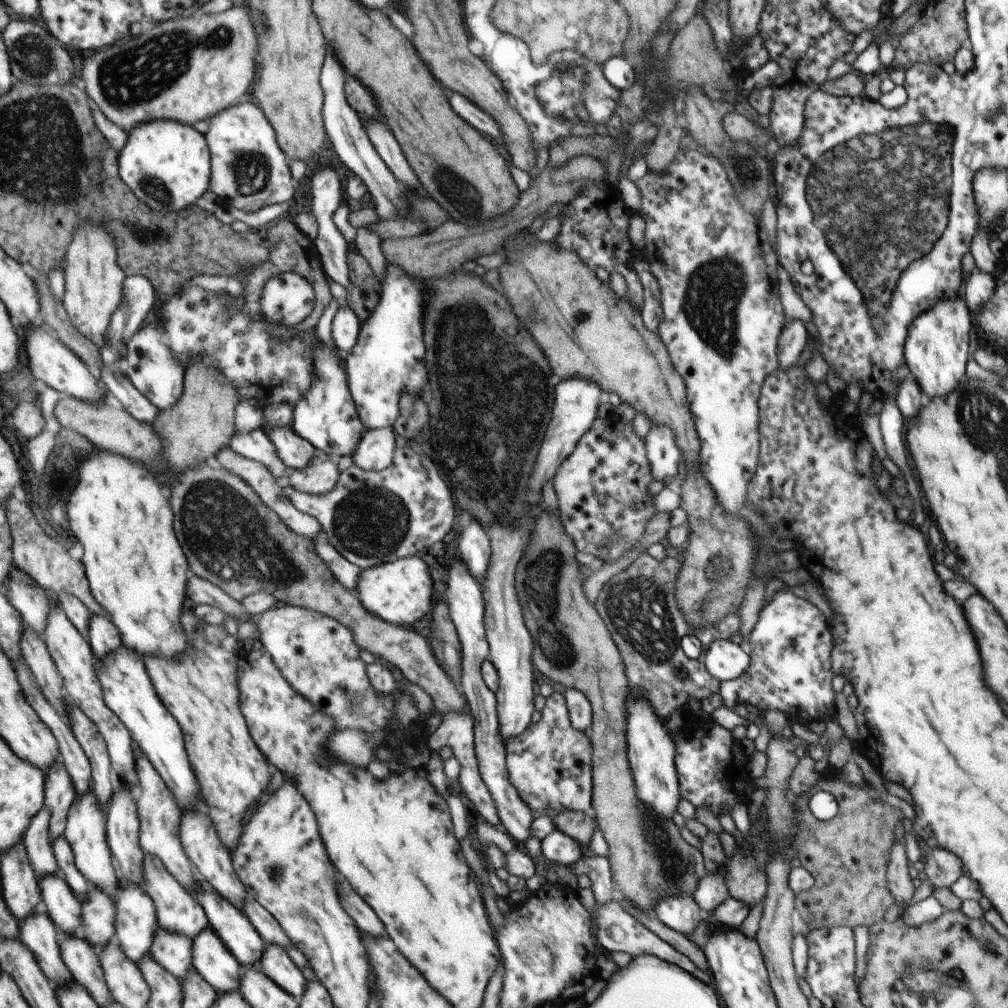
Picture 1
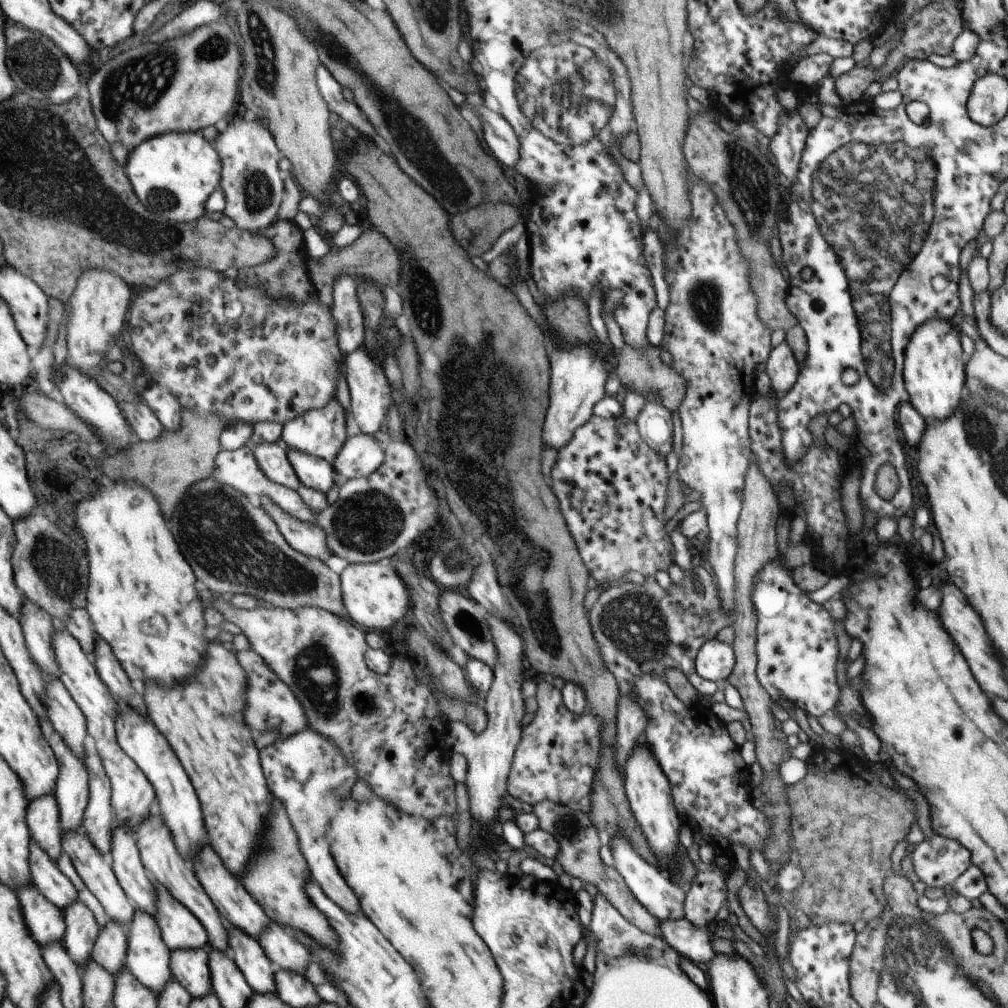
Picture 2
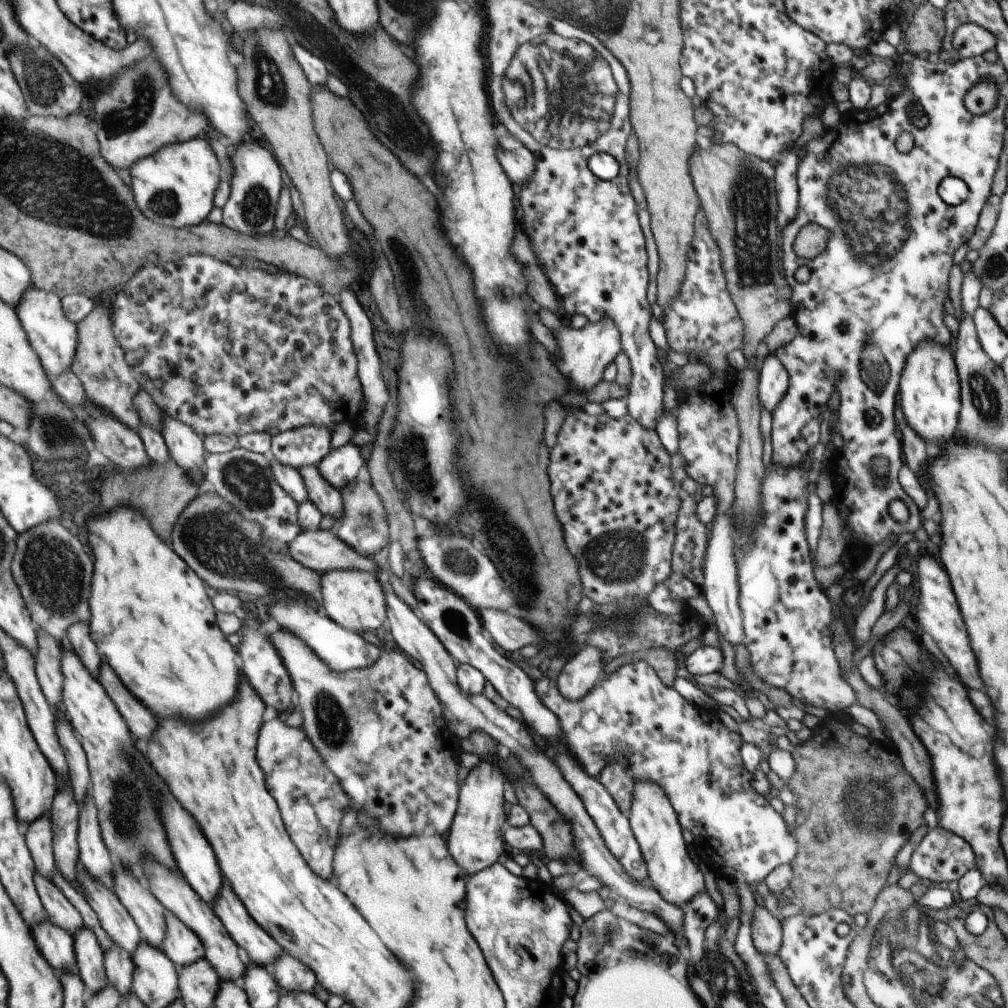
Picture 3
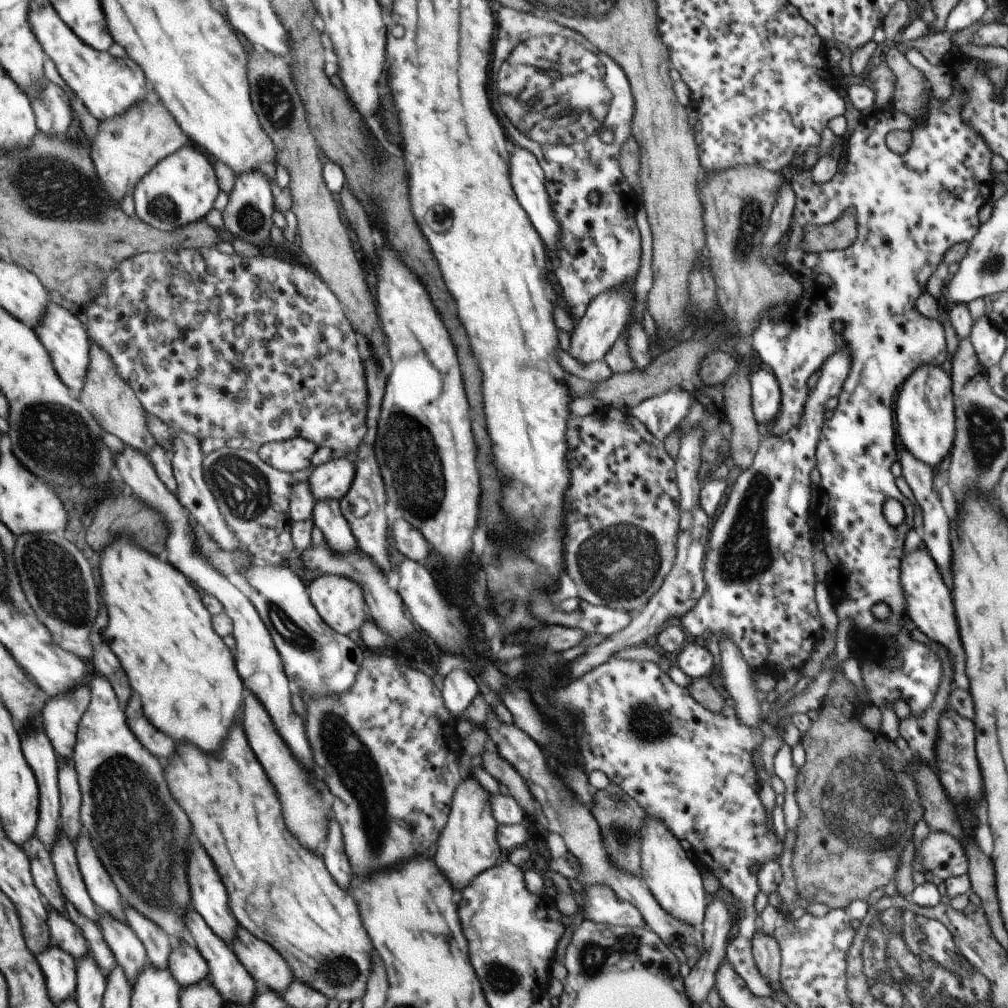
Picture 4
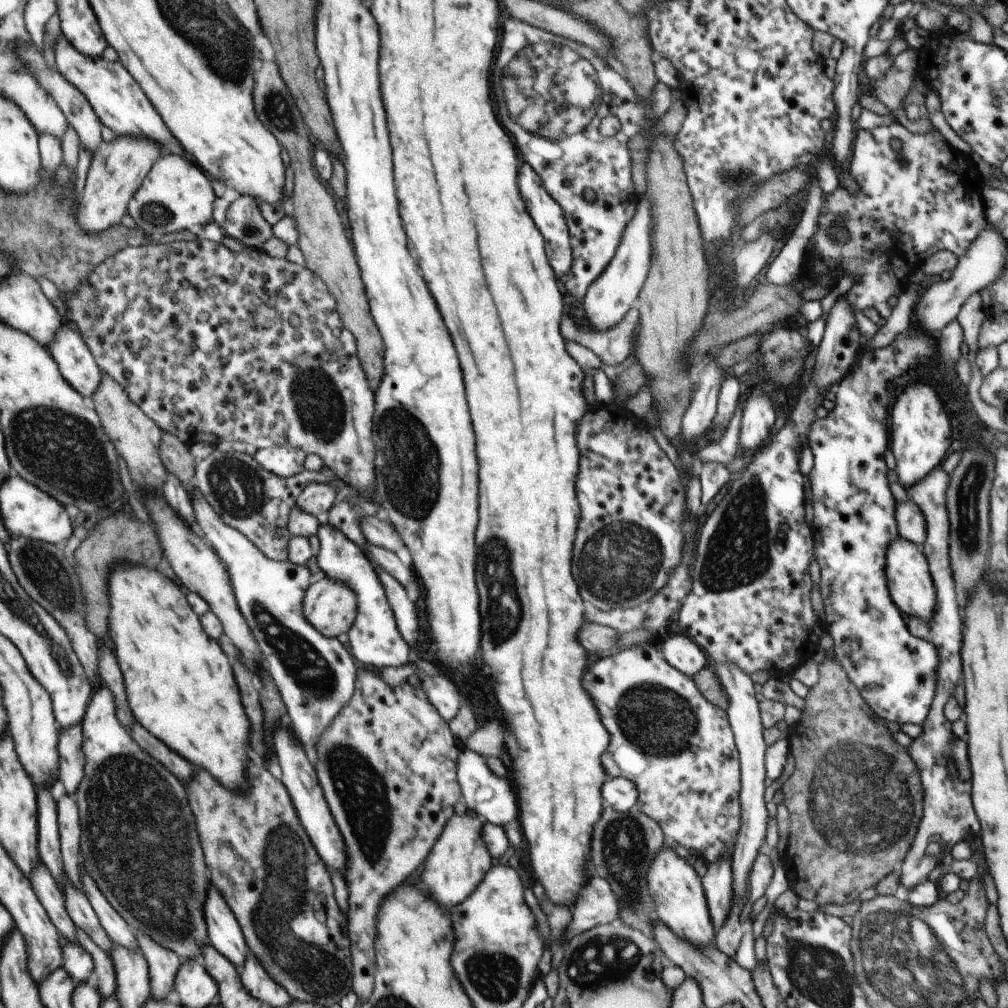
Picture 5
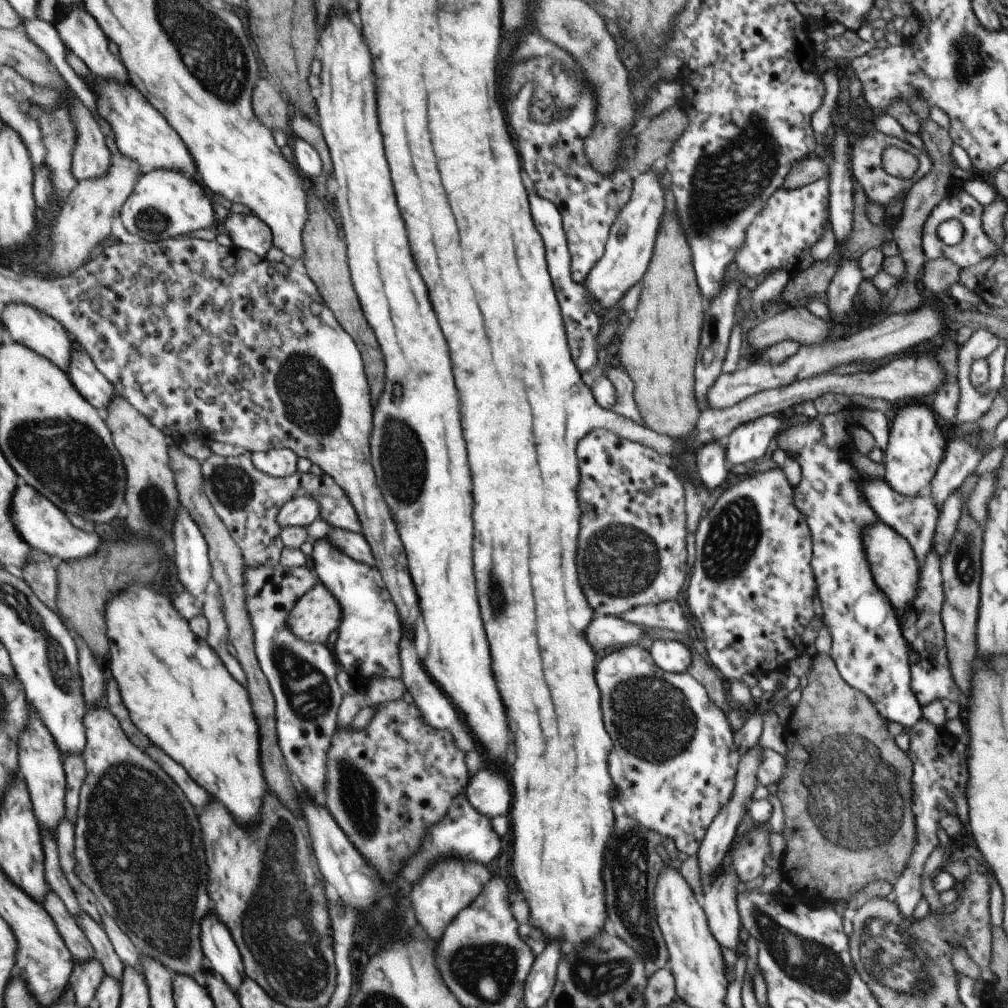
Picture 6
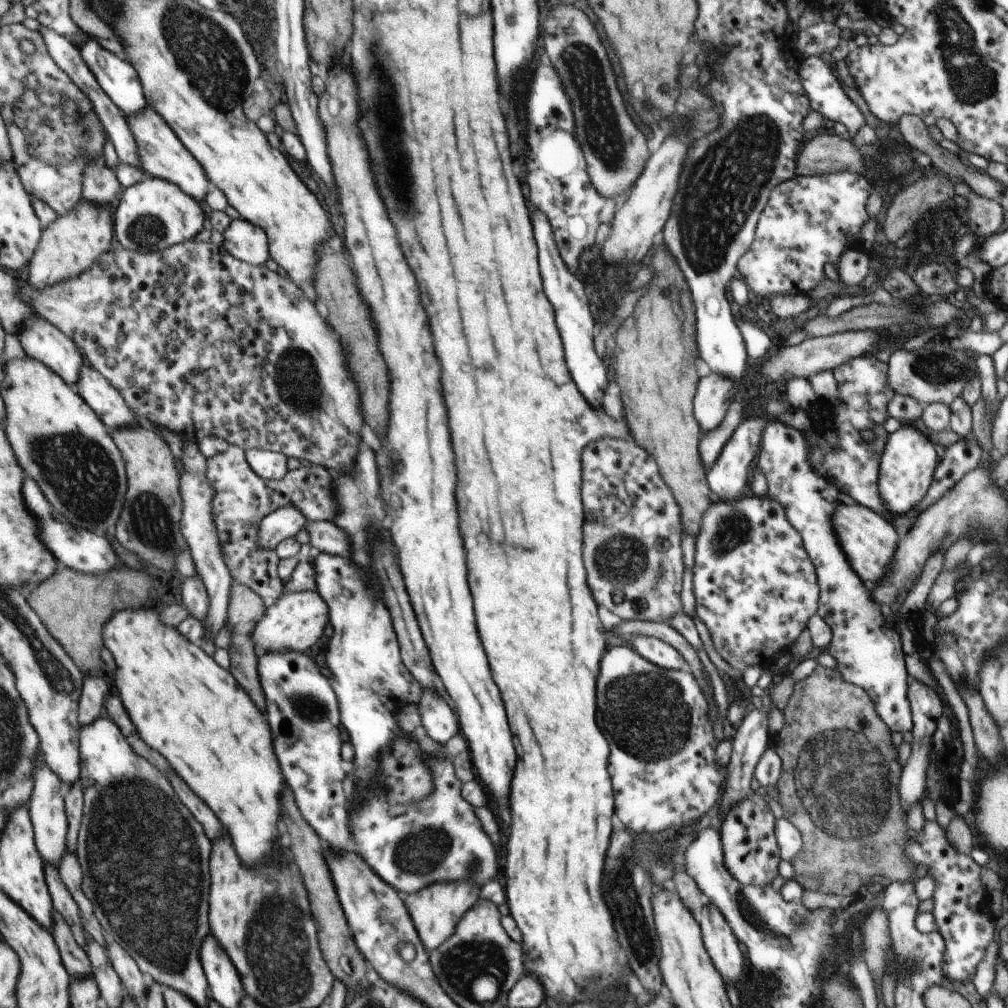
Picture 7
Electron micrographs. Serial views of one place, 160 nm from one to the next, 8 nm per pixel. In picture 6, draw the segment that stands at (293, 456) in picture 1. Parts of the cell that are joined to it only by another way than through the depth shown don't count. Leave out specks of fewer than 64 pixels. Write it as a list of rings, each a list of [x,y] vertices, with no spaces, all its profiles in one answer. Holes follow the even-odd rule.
[[[329,537],[313,542],[312,558],[319,579],[338,598],[344,610],[344,620],[335,643],[337,662],[361,683],[373,676],[401,679],[399,644],[404,632],[397,606],[385,588],[381,572],[341,552]]]

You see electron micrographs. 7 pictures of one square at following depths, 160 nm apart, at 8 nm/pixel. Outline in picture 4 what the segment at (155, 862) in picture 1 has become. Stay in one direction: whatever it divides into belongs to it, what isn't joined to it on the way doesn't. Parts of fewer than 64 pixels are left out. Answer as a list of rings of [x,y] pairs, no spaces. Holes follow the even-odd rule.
[[[186,939],[175,940],[168,966],[182,988],[208,978],[210,974],[208,960]]]

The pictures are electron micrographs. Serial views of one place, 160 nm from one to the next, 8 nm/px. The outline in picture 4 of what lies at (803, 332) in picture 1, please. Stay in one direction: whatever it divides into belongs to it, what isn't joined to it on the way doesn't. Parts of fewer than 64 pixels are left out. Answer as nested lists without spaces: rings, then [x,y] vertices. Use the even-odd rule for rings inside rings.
[[[767,368],[752,372],[749,377],[751,404],[754,419],[769,422],[774,420],[780,407],[780,388],[778,380]]]

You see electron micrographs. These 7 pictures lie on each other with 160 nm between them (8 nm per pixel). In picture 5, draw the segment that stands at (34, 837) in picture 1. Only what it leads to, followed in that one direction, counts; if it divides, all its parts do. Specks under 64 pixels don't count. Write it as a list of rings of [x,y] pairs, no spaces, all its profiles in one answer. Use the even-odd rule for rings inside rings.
[[[63,938],[64,964],[69,974],[76,980],[77,984],[87,983],[93,978],[95,961],[90,952],[78,942],[67,942]]]

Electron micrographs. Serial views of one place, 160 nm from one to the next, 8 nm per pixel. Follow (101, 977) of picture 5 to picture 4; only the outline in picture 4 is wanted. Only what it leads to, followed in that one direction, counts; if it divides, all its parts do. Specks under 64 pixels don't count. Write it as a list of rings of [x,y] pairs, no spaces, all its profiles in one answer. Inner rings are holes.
[[[66,897],[64,907],[69,918],[77,924],[88,940],[90,954],[97,959],[103,972],[109,974],[118,965],[118,960],[109,944],[107,944],[100,926],[88,916],[81,914],[79,909]]]

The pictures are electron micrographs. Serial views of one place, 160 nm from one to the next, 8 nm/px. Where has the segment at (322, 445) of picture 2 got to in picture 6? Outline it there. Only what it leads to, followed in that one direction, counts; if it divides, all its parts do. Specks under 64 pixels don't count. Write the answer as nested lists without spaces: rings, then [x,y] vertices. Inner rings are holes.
[[[288,448],[252,453],[255,466],[274,477],[288,477],[295,474],[299,457],[296,452],[293,452],[293,449]]]

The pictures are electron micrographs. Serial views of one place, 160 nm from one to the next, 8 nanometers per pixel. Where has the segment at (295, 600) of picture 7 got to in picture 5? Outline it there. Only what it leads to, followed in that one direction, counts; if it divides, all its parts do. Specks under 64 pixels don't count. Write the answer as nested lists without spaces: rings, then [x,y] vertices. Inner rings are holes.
[[[329,576],[313,583],[304,598],[305,616],[330,637],[348,633],[359,610],[357,593],[347,583]]]

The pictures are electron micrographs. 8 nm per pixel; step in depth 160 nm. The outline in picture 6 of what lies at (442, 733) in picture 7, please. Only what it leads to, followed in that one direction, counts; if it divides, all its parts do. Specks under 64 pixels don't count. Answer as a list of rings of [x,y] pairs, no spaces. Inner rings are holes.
[[[405,630],[401,644],[402,682],[419,705],[425,720],[437,730],[451,728],[459,714],[450,696],[430,675],[415,646],[415,632]]]

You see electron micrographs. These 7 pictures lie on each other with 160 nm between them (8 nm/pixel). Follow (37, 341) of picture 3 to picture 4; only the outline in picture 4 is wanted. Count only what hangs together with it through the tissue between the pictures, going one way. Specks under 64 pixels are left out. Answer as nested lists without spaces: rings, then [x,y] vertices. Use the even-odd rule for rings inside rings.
[[[49,301],[42,323],[35,328],[41,342],[48,348],[52,356],[53,364],[59,373],[61,380],[71,389],[73,394],[78,395],[86,383],[86,376],[90,367],[90,350],[92,344],[81,311],[63,308],[55,302]]]

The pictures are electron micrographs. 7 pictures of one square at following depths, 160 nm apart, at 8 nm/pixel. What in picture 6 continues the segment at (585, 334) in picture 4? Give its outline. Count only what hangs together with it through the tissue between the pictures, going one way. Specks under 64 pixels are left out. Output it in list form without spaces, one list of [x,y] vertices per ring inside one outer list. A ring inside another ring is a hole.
[[[653,166],[651,170],[633,178],[632,198],[612,224],[604,254],[588,272],[582,284],[601,308],[611,308],[615,302],[621,302],[629,289],[643,278],[645,268],[649,267],[651,250],[654,250],[653,240],[656,240],[655,234],[659,234],[660,223],[663,222],[663,208],[668,206],[668,198],[663,198],[666,192],[663,192],[661,186],[663,174],[665,173],[657,172],[656,166]]]

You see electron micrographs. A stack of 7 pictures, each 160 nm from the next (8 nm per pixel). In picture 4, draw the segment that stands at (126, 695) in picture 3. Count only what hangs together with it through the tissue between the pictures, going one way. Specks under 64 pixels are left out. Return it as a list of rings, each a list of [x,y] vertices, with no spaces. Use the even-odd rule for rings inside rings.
[[[135,694],[127,704],[127,718],[129,718],[131,730],[149,752],[153,752],[163,760],[167,758],[167,754],[175,754],[175,740],[163,734],[147,720],[147,716],[143,714],[143,704],[139,700],[139,694]]]

